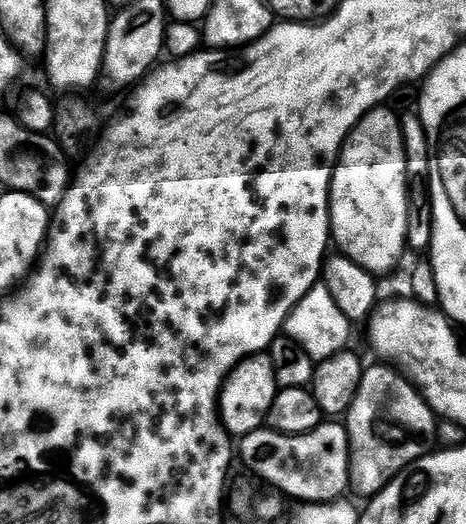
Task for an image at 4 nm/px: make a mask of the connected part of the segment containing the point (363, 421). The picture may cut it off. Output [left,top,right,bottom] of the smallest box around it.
[344,363,438,498]

